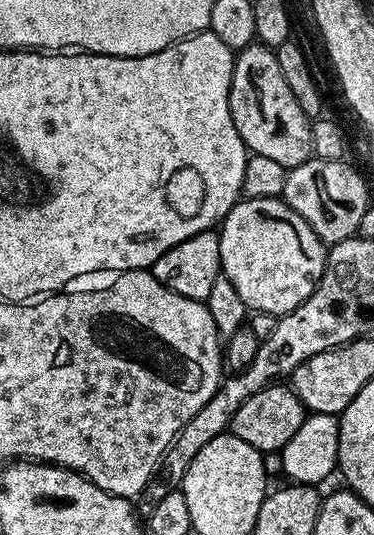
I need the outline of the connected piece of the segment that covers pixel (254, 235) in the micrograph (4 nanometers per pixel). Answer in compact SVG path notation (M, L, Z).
M243 198L222 218L217 237L222 274L232 281L232 289L240 293L240 301L244 301L251 312L263 311L281 317L294 311L314 292L326 268L327 244L322 242L312 225L308 225L308 221L304 221L304 217L300 217L300 213L292 210L281 198Z

